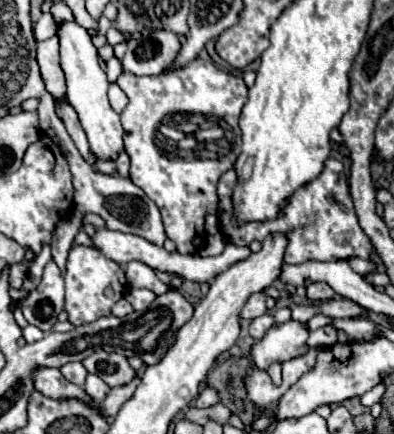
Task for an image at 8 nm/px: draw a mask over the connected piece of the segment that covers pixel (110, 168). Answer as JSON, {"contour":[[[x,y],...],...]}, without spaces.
{"contour":[[[94,157],[92,169],[98,171],[98,173],[104,173],[104,175],[118,175],[116,161],[112,161],[112,159],[98,159],[98,157]]]}

